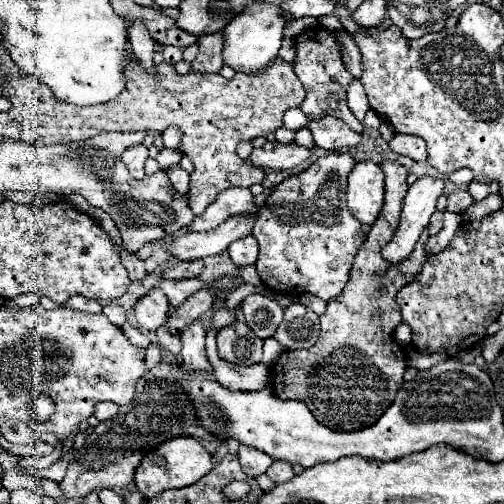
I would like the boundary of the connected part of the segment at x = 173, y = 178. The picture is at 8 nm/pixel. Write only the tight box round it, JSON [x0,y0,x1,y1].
[166,165,190,197]

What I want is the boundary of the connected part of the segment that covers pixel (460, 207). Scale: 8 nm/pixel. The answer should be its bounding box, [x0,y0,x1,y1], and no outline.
[448,189,474,213]

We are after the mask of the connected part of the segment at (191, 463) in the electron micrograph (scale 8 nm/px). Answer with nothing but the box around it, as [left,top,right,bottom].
[134,437,214,499]

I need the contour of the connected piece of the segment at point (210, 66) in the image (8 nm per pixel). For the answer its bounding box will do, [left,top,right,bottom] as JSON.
[192,33,222,73]

